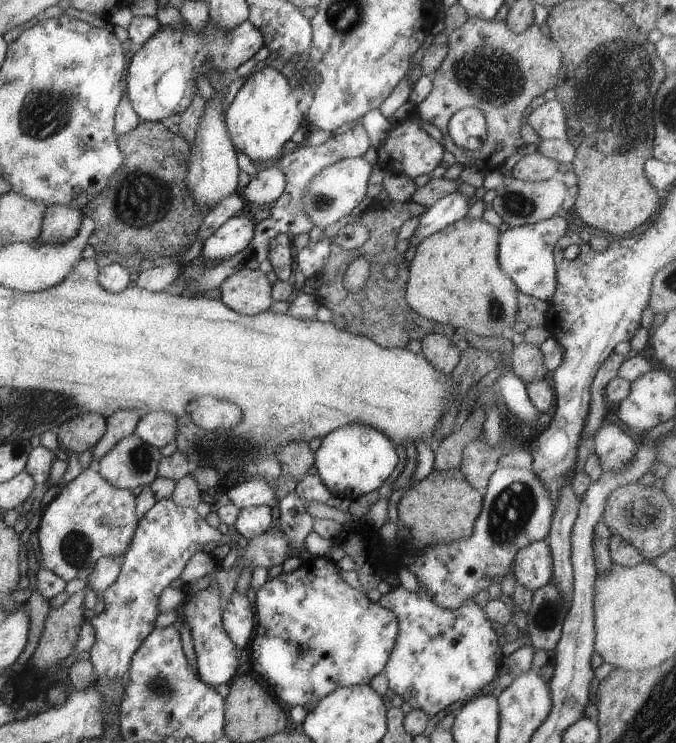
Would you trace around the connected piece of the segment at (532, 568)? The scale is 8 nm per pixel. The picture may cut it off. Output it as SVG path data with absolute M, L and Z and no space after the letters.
M539 540L522 547L516 552L511 569L517 584L532 592L541 589L553 575L549 546Z

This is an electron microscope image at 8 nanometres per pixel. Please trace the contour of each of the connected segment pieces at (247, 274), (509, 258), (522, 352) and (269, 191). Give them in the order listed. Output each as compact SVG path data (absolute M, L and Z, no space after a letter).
M241 268L222 281L219 300L241 315L255 315L268 310L273 303L271 284L258 269Z
M554 215L537 223L515 225L500 232L497 244L499 267L509 276L519 292L537 301L549 300L556 290L556 267L554 247L566 232L567 217Z
M524 342L515 345L509 357L509 366L515 376L524 385L544 378L546 368L542 364L542 355L538 347L525 344Z
M265 167L249 180L240 195L246 197L252 208L258 208L262 204L274 202L283 193L285 186L285 174L279 168Z

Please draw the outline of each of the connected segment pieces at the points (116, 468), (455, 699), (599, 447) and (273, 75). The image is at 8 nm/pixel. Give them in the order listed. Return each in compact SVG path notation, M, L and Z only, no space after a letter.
M131 435L121 438L94 466L115 489L149 486L158 477L160 450Z
M418 584L415 592L409 592L400 585L381 595L377 602L379 606L389 610L398 623L398 634L394 641L389 659L384 665L384 671L389 681L389 687L398 694L411 709L420 709L428 717L439 712L451 711L465 698L479 692L490 683L499 668L503 658L499 646L498 634L491 629L483 610L471 599L466 599L457 609L445 609L434 604L426 589Z
M613 422L603 424L592 437L593 449L603 471L618 471L630 462L635 453L636 438L623 432Z
M274 64L251 74L225 110L226 128L234 149L252 162L263 163L276 158L303 120L304 115L295 100L297 92L289 88L285 71Z

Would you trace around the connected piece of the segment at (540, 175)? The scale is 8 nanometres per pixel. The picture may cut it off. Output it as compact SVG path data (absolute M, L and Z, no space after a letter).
M538 151L531 154L523 153L522 158L511 168L513 179L521 181L545 181L558 177L559 163L540 154Z

